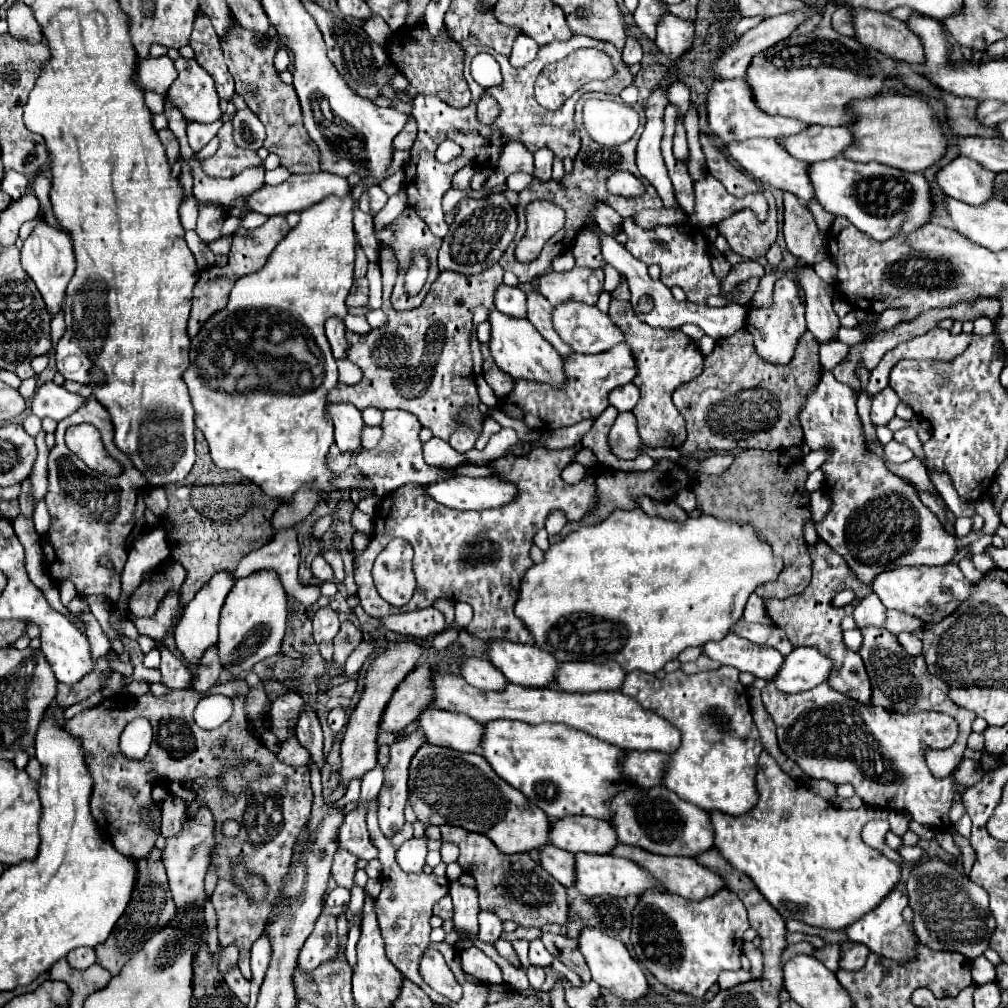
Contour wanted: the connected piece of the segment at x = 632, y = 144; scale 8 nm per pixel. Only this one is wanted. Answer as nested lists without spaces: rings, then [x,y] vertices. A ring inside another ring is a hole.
[[[580,127],[582,147],[580,147],[580,153],[578,153],[578,157],[576,157],[576,161],[574,161],[574,171],[572,171],[570,175],[566,175],[560,183],[556,183],[556,181],[540,183],[538,179],[534,179],[524,191],[520,191],[520,195],[518,195],[518,205],[516,205],[516,211],[518,211],[518,229],[516,229],[514,241],[508,245],[506,253],[504,253],[502,259],[498,261],[498,263],[502,265],[502,269],[504,269],[504,271],[512,271],[512,273],[520,279],[520,283],[528,283],[528,281],[536,279],[538,275],[542,275],[546,269],[550,269],[552,259],[554,259],[556,255],[570,251],[570,247],[572,247],[576,235],[586,227],[586,217],[590,217],[590,221],[594,221],[594,213],[592,213],[592,211],[594,211],[594,205],[596,205],[596,203],[606,203],[606,205],[610,205],[610,207],[612,207],[614,211],[618,211],[618,215],[622,215],[622,217],[632,217],[634,213],[638,213],[638,211],[642,211],[642,209],[662,209],[662,201],[660,201],[656,189],[654,189],[646,179],[642,179],[642,175],[640,175],[638,169],[636,169],[636,143],[638,143],[638,139],[640,139],[640,133],[642,133],[642,129],[638,129],[636,135],[634,135],[630,141],[622,143],[622,145],[616,145],[616,147],[602,147],[602,145],[598,145],[594,139],[588,139],[588,133],[584,131],[584,127]],[[616,169],[618,169],[618,171],[630,171],[632,175],[636,175],[638,179],[642,179],[642,183],[644,183],[644,187],[646,187],[644,195],[640,195],[640,197],[620,197],[620,195],[608,193],[608,189],[606,189],[606,179],[608,179],[612,173],[616,173]],[[532,199],[550,199],[550,201],[558,203],[558,205],[566,211],[566,225],[564,225],[564,229],[562,229],[558,235],[554,235],[554,237],[544,245],[542,253],[536,257],[534,263],[526,263],[526,265],[524,265],[524,263],[518,263],[518,261],[514,259],[514,247],[516,247],[516,243],[522,239],[522,235],[524,235],[524,231],[526,231],[524,209],[526,209],[526,205],[528,205]]]

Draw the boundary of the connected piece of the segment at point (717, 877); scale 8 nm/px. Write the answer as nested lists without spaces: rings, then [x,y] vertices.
[[[618,843],[612,853],[616,857],[626,857],[626,859],[638,863],[640,867],[648,869],[668,889],[668,893],[682,895],[684,899],[700,901],[704,897],[712,897],[714,893],[718,893],[718,889],[726,889],[726,883],[724,883],[724,879],[722,879],[720,873],[714,873],[714,871],[706,869],[704,865],[698,865],[690,857],[662,857],[662,855],[654,855],[654,853],[646,851],[646,849],[632,847],[632,845],[622,845],[622,843]]]

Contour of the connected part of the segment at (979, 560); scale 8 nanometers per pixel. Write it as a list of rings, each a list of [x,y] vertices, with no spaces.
[[[988,553],[974,555],[974,557],[972,557],[972,561],[974,561],[974,565],[976,565],[976,567],[978,567],[982,573],[988,573],[988,571],[996,569],[996,563],[994,563],[994,559],[992,559]]]

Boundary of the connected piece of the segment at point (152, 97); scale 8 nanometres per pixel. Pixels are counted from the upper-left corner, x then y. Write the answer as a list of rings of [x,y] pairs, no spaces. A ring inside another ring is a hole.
[[[146,91],[146,105],[152,113],[164,113],[164,97],[156,91]]]

